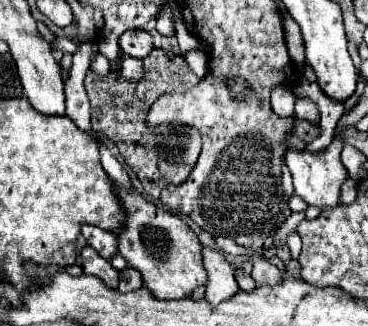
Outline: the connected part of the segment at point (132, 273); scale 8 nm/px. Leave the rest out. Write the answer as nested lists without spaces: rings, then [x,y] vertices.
[[[127,266],[127,268],[121,270],[119,274],[121,274],[121,278],[119,278],[119,290],[121,290],[121,292],[133,292],[133,290],[137,290],[137,288],[143,286],[141,274],[139,274],[135,268]]]

